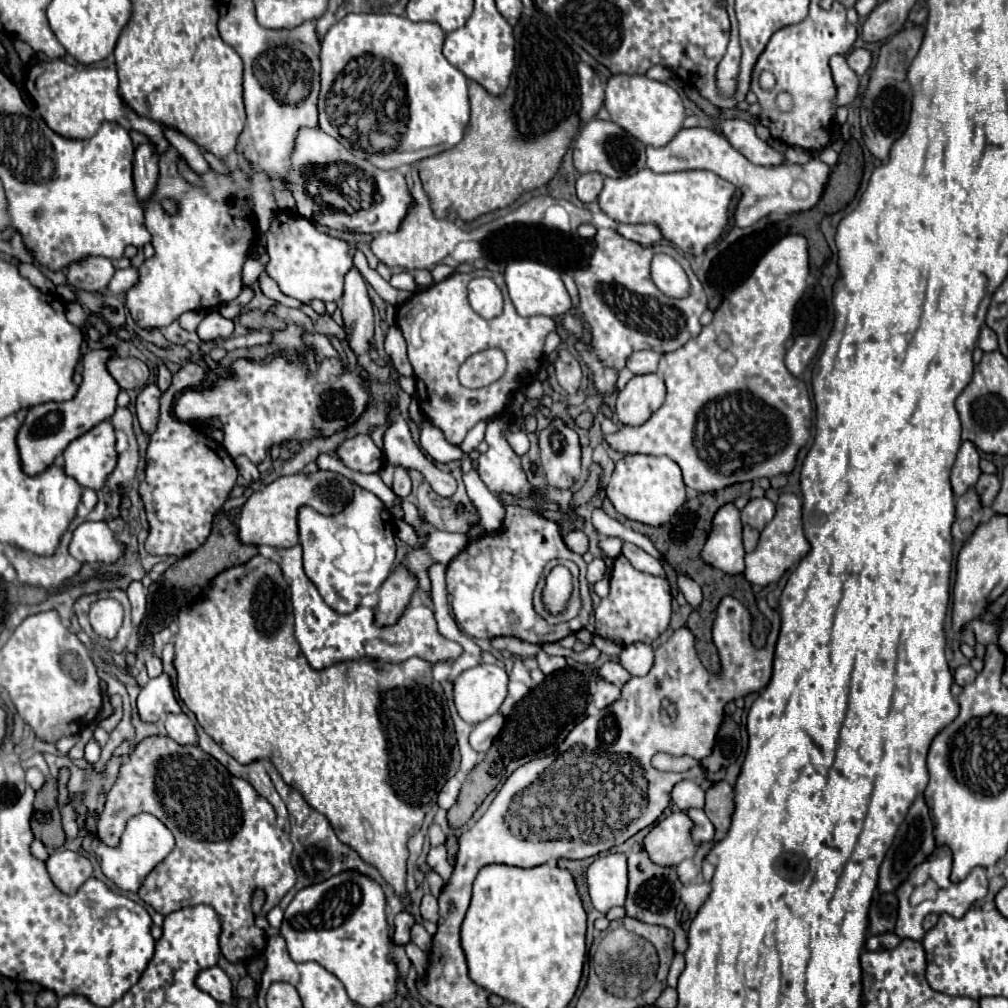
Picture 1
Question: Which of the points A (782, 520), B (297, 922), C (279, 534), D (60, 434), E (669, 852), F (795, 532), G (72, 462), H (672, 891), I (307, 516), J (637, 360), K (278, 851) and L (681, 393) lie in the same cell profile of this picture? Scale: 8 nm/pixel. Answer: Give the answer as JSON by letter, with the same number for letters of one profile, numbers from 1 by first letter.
{"A":1,"B":2,"C":3,"D":4,"E":5,"F":1,"G":6,"H":7,"I":8,"J":9,"K":10,"L":11}

